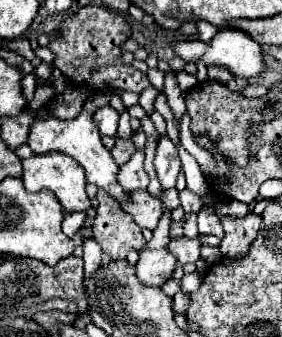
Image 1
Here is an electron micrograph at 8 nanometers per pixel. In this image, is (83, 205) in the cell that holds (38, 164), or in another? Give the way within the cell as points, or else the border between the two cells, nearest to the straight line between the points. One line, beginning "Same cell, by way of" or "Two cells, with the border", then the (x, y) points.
Same cell, by way of (81, 205)

